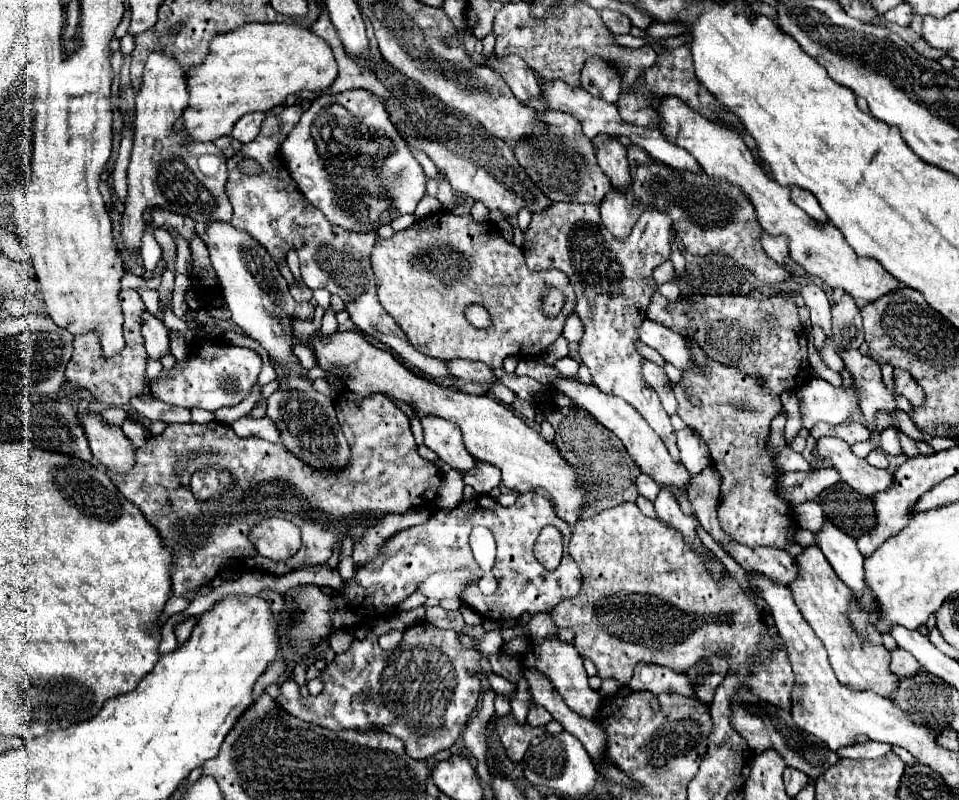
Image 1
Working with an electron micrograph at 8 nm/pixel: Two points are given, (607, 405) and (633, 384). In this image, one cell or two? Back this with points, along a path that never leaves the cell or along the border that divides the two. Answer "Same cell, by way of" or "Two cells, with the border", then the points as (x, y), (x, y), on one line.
Two cells, with the border (593, 383), (602, 392), (623, 398), (628, 404), (631, 404), (642, 415), (642, 418), (646, 420), (648, 426), (662, 439), (671, 457)

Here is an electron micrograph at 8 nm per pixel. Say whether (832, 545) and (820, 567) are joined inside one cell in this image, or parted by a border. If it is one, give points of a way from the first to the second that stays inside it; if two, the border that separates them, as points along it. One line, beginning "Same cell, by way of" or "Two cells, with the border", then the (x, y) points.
Two cells, with the border (817, 545), (836, 571), (838, 578), (848, 585), (853, 595)

